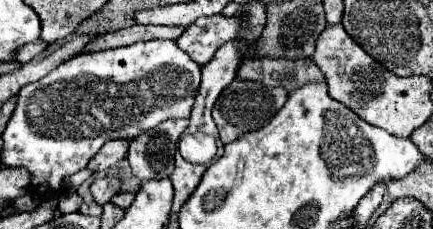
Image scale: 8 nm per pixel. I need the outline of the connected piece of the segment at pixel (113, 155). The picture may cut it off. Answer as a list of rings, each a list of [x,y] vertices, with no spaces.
[[[112,139],[106,141],[100,149],[100,153],[92,159],[92,163],[88,163],[88,169],[102,173],[106,169],[110,169],[112,165],[116,165],[118,161],[122,161],[126,157],[128,151],[128,141],[126,139]]]

